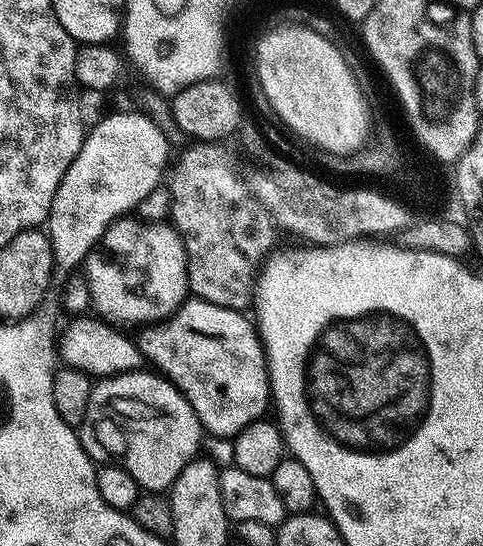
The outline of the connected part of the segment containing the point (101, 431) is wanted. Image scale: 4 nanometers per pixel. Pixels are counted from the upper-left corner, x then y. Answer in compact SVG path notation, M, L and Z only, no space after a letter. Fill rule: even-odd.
M143 368L127 374L111 374L109 378L94 382L92 400L88 400L88 412L80 428L80 437L86 454L95 463L123 466L143 491L166 492L187 464L199 457L198 445L204 439L204 431L202 422L184 395L165 377Z

